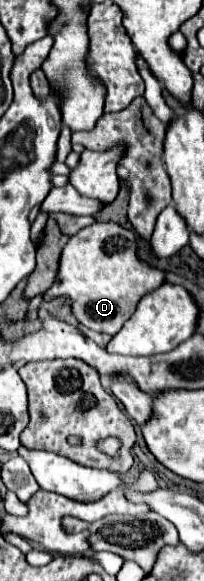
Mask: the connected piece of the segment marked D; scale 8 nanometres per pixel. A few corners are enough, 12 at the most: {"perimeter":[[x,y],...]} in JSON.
{"perimeter":[[117,223],[75,233],[43,301],[115,335],[163,271]]}

